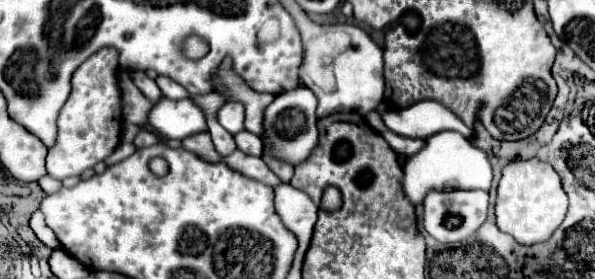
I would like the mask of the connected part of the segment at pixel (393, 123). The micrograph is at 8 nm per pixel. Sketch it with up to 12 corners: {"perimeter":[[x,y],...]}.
{"perimeter":[[434,100],[386,112],[392,132],[426,140],[442,130],[474,134],[452,110]]}

